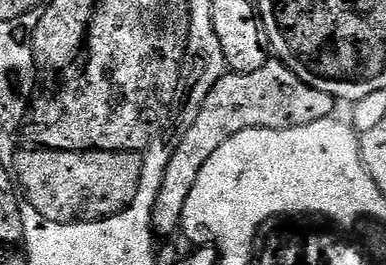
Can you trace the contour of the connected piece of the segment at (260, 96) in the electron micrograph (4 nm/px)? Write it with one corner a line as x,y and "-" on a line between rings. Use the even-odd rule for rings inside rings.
268,61
260,69
252,73
226,73
223,74
216,85
208,93
204,105
196,113
196,117
188,124
185,131
181,132
175,146
170,152
170,160
164,169
164,181
160,185
160,193
156,205
152,209
152,225
154,234
158,237
174,237
179,234
184,213
184,201
188,201
188,193
192,193
192,185
204,169
204,161
224,145
228,137
240,133
244,129
292,129
300,125
312,125
312,121
324,121
335,114
336,100
328,93
320,93
320,89
312,89
292,73
292,69
281,61

